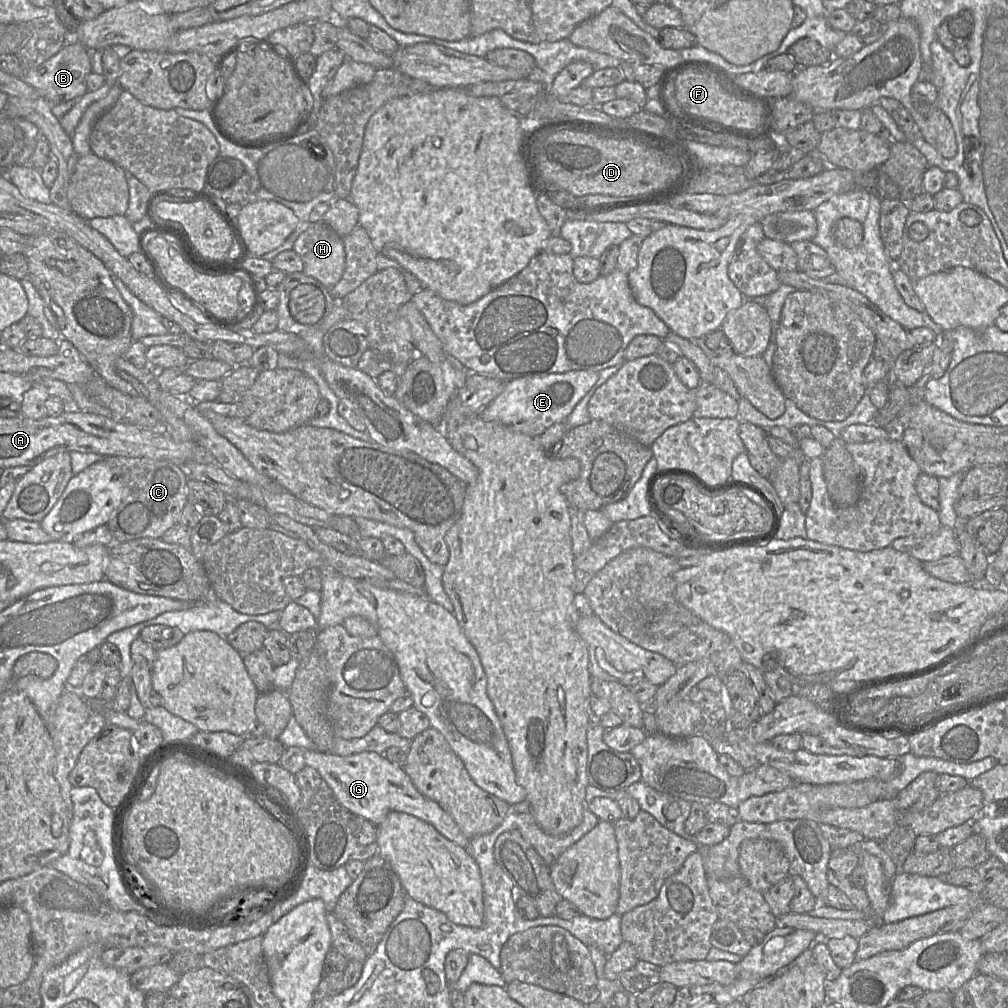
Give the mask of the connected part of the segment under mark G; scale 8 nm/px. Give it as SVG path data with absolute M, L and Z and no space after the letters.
M304 750L306 766L314 768L334 793L338 802L348 811L380 824L391 811L403 812L431 824L441 835L466 848L470 843L454 819L435 801L422 795L400 767L376 752L364 751L350 756L330 752Z

